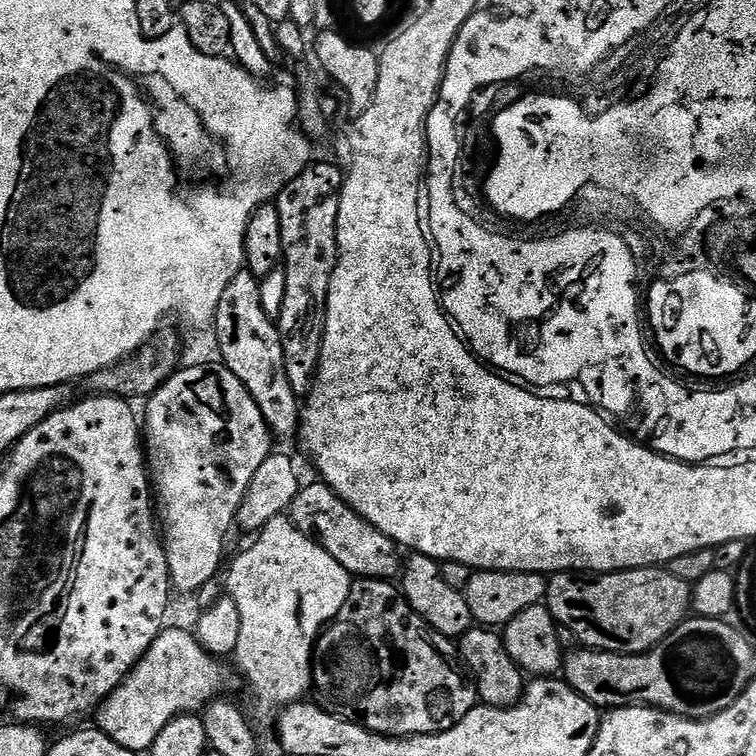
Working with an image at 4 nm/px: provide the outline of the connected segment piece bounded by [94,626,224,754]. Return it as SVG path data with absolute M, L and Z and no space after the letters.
M165 627L163 632L154 638L150 650L134 666L134 670L115 688L94 713L95 727L104 732L118 746L126 746L133 754L147 753L158 734L176 716L199 713L208 703L217 699L224 688L224 668L219 659L209 654L197 642L191 631L183 632L180 628Z

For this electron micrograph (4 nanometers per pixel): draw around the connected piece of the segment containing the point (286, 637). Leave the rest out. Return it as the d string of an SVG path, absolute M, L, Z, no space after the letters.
M287 515L275 516L266 522L266 526L260 529L253 540L256 541L232 565L227 565L226 592L238 606L238 614L242 614L242 631L234 661L240 667L241 674L248 676L248 688L253 698L268 708L280 710L293 702L303 701L308 688L310 692L313 687L314 645L325 627L339 616L352 589L354 577L338 566L338 562L326 554L321 544L295 528Z

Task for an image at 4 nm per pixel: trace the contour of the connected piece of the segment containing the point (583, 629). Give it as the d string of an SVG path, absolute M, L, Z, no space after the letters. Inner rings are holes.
M663 567L627 568L625 572L601 572L599 574L577 574L557 572L548 580L546 607L556 619L557 625L574 630L579 643L585 648L602 652L622 652L633 656L636 652L648 652L658 646L676 627L689 619L692 594L690 586Z

